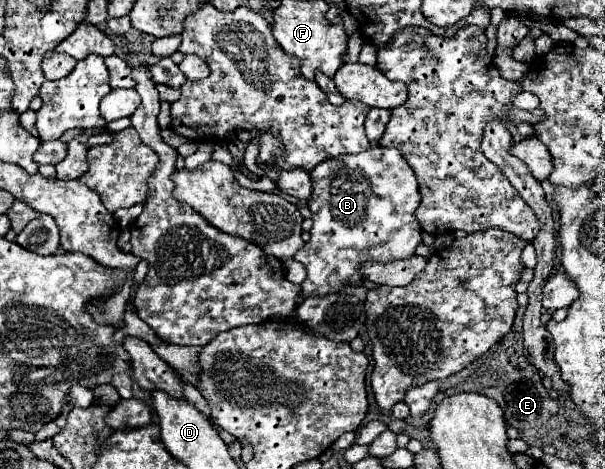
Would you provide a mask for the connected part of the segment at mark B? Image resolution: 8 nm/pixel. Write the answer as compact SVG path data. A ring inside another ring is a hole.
M375 145L365 153L329 157L327 161L323 161L323 165L317 165L309 175L313 183L313 195L309 197L309 209L313 213L311 239L293 257L307 269L307 279L301 285L303 297L323 297L337 293L345 287L361 287L365 281L361 267L367 261L391 263L415 255L415 249L423 243L421 225L419 221L415 221L415 209L419 207L421 197L415 173L397 149Z

